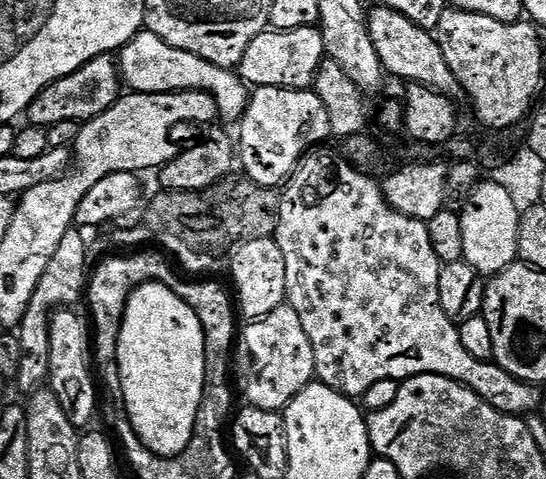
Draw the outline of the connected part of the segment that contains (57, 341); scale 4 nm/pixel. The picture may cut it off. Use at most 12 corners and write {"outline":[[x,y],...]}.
{"outline":[[76,311],[50,323],[48,380],[66,419],[96,413],[90,329]]}

